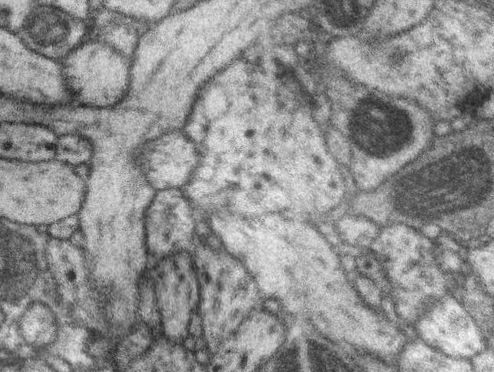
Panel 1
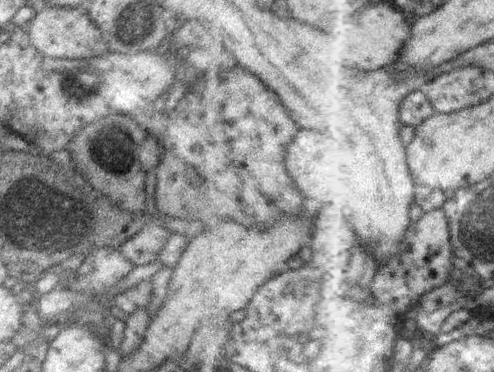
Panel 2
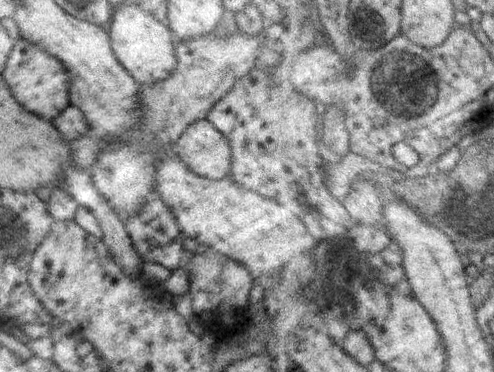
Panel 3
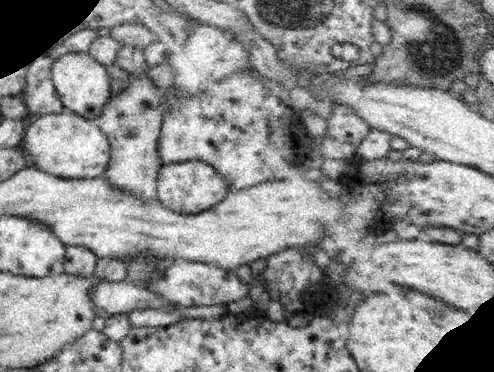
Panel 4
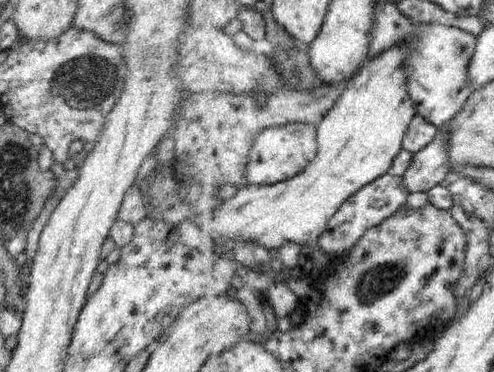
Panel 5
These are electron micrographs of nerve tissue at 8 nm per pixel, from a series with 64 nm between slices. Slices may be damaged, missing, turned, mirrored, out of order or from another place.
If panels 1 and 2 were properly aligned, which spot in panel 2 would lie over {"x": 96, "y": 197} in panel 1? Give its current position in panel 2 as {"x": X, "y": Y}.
{"x": 394, "y": 172}

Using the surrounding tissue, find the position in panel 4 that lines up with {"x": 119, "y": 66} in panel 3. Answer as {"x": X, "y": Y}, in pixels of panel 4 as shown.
{"x": 66, "y": 184}

